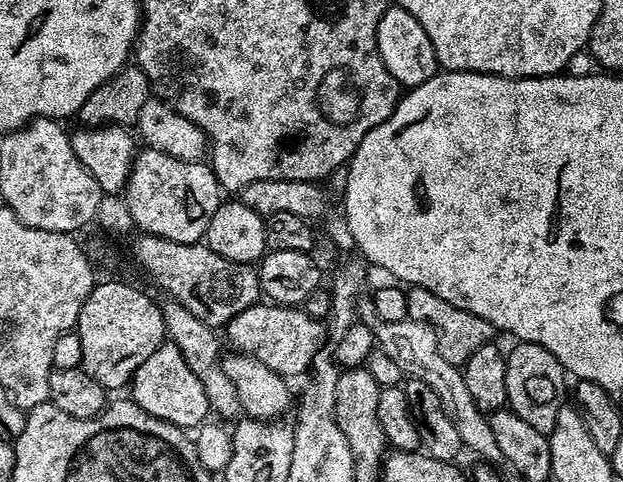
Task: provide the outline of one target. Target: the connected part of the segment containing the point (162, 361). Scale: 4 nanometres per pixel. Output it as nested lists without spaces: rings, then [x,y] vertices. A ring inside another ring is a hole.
[[[171,343],[156,347],[156,351],[148,359],[144,359],[144,363],[140,363],[134,376],[130,378],[128,392],[141,409],[148,411],[148,415],[156,415],[156,419],[164,419],[187,431],[197,429],[212,413],[200,379],[184,361],[180,347]]]

